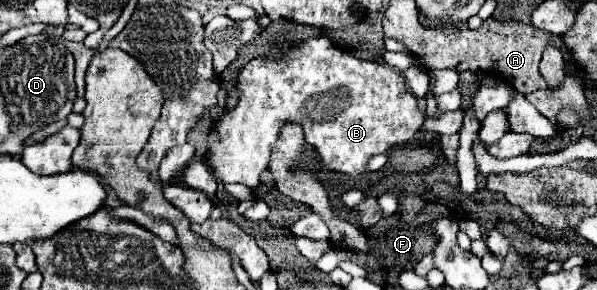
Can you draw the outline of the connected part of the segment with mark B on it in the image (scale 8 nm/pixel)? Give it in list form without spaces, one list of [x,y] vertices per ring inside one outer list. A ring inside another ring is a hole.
[[[325,36],[311,38],[293,48],[281,37],[275,56],[251,60],[241,70],[237,80],[239,102],[235,108],[223,108],[219,120],[213,122],[213,128],[207,136],[207,152],[203,156],[207,168],[219,182],[239,182],[249,188],[257,188],[261,184],[261,174],[269,170],[271,148],[279,140],[281,128],[287,122],[299,124],[303,128],[305,142],[315,146],[323,164],[329,170],[357,176],[365,170],[365,164],[371,156],[383,154],[391,146],[407,144],[425,120],[425,114],[419,110],[417,98],[407,90],[401,72],[387,64],[355,58],[347,50],[337,50],[337,46],[333,46]]]

